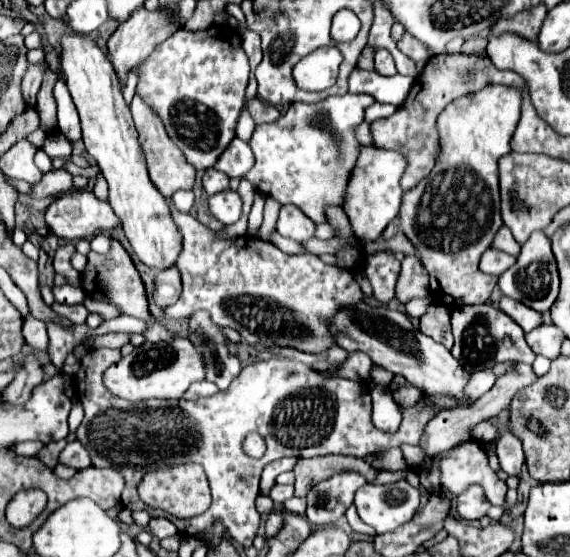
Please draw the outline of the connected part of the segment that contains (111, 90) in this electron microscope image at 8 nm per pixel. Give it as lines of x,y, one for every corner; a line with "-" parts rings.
67,29
63,35
63,73
81,117
83,143
87,153
97,161
101,175
109,183
109,203
115,215
121,219
137,257
155,269
167,269
175,265
181,251
181,235
175,223
171,223
165,197
157,191
155,185
151,185
143,153
139,151
131,111
123,101
121,83
113,71
111,61
93,41

